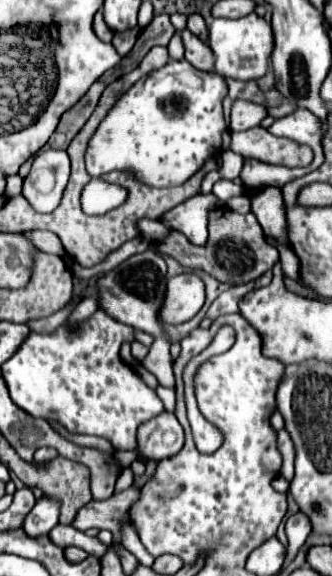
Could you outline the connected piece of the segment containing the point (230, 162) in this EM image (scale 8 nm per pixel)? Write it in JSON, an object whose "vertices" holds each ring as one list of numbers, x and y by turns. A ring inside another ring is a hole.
{"vertices":[[231,150,223,152,223,164,221,164,221,168,205,178,205,184,207,184,207,186,201,186,201,194,211,192,213,184,215,184,217,180,221,180,221,178,225,178,225,180,235,180,235,178,239,178,243,164,245,164,243,156,239,156,239,154,231,152],[209,182,211,182,211,184,209,184]]}

